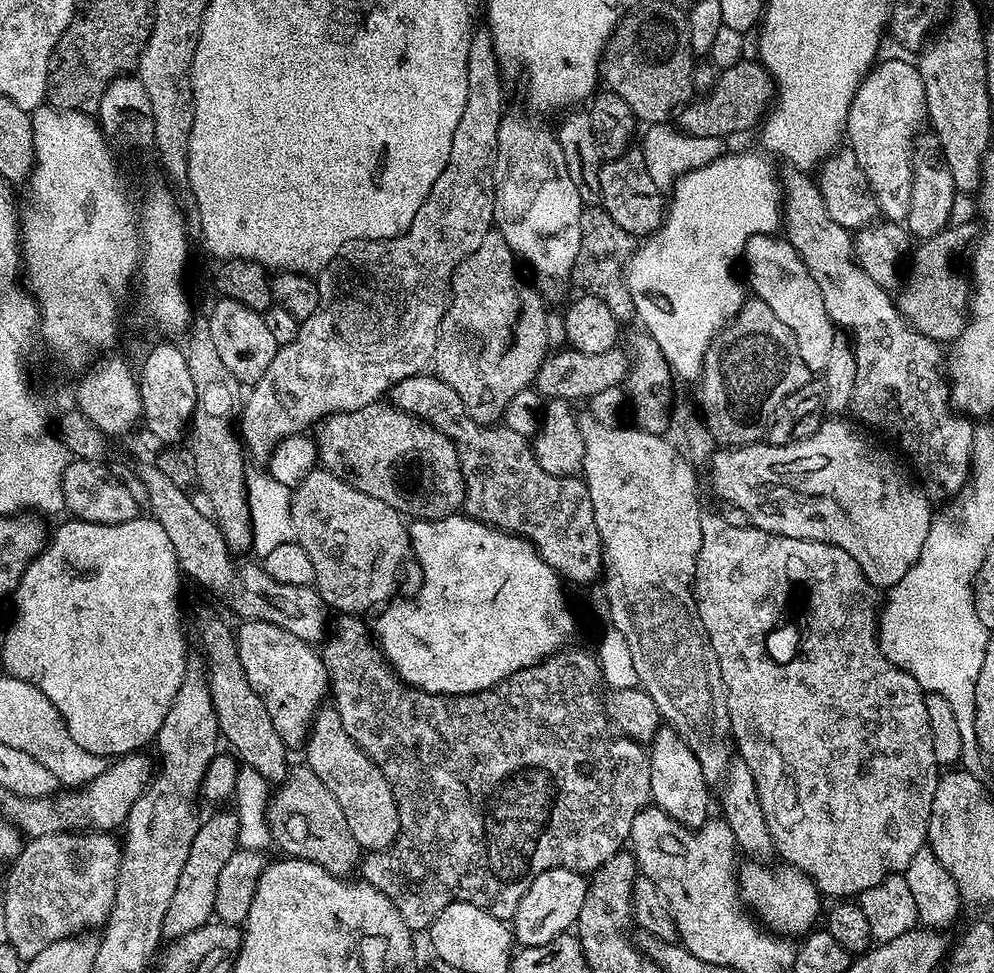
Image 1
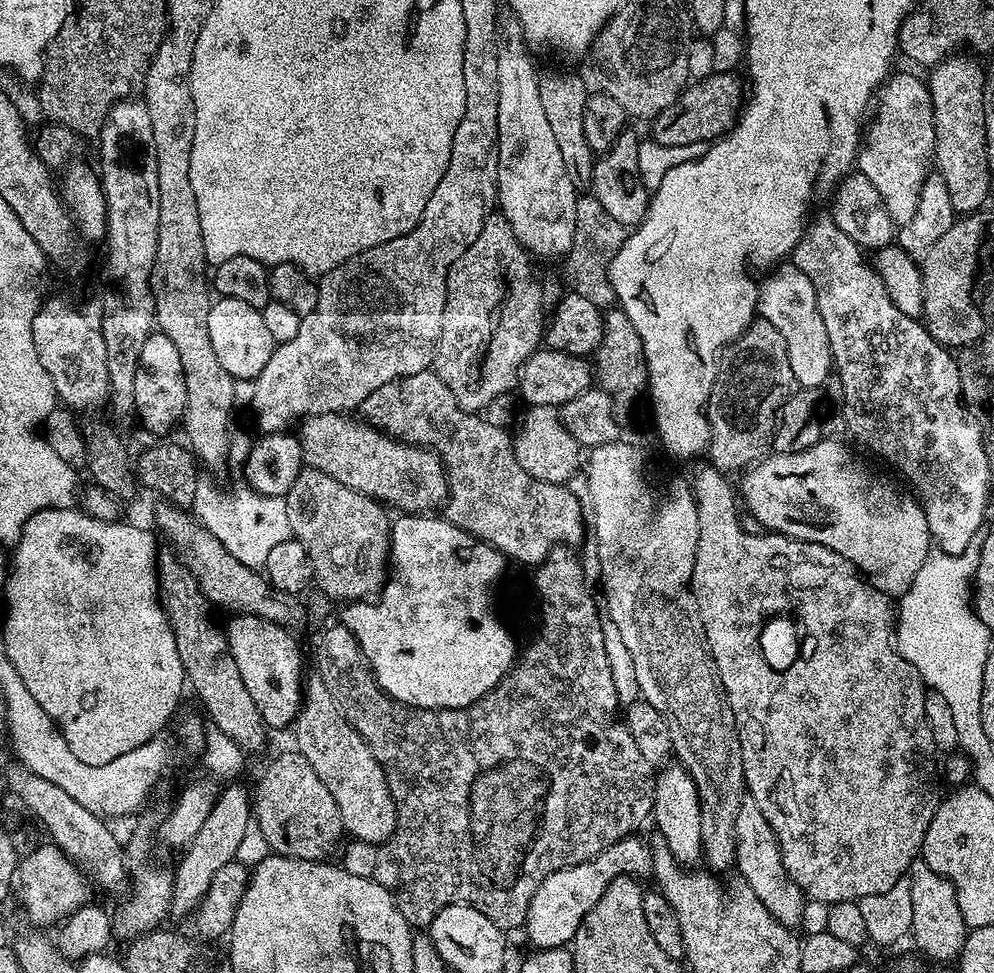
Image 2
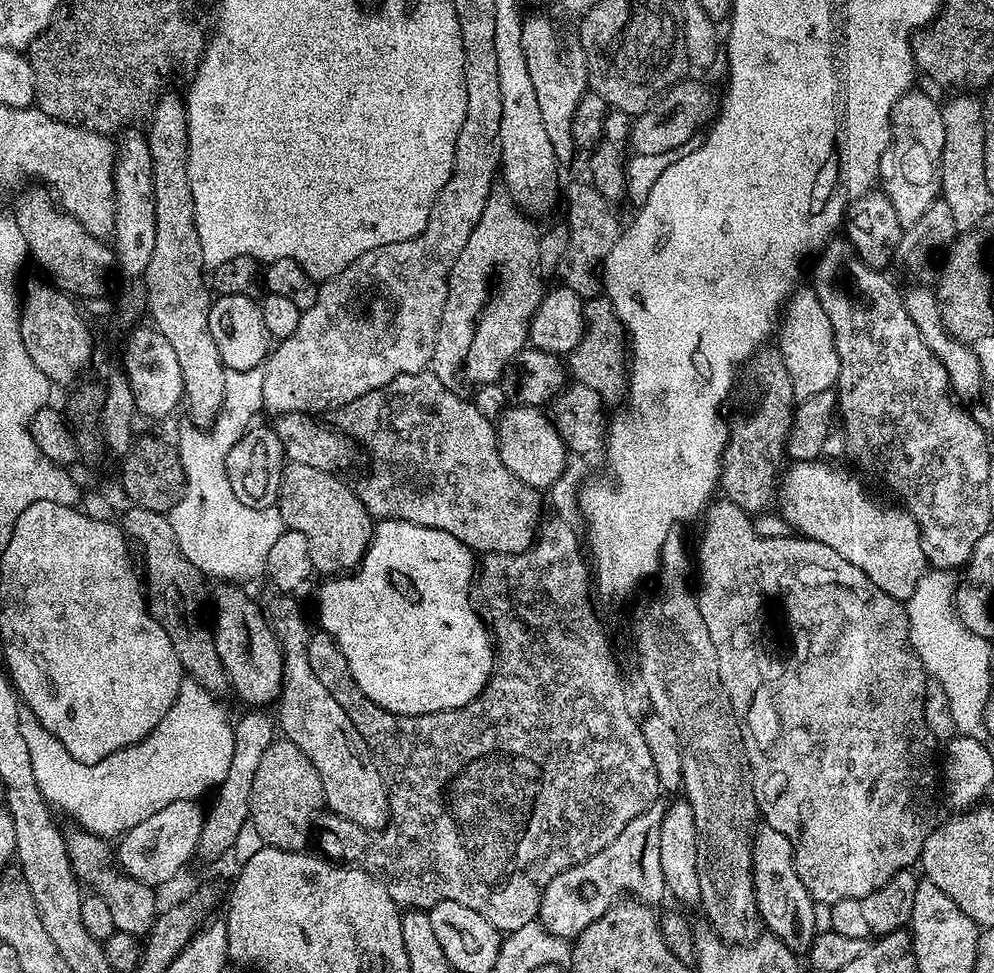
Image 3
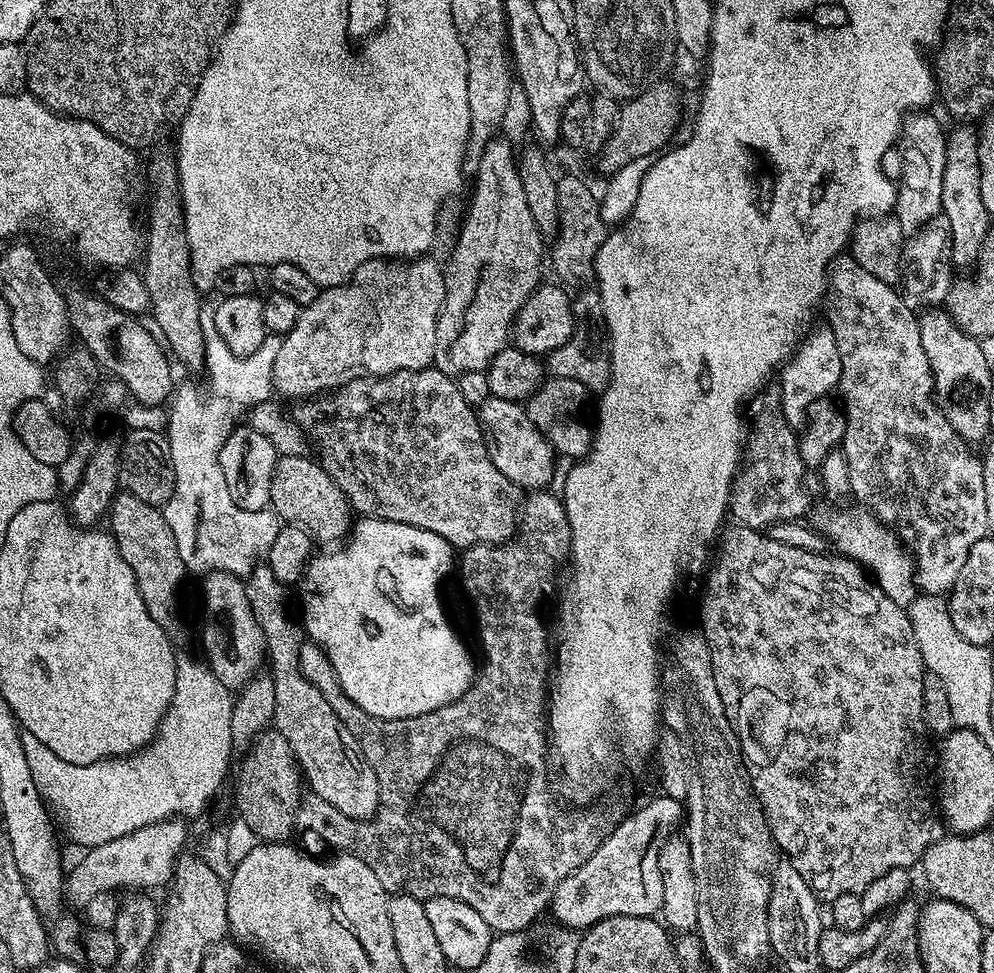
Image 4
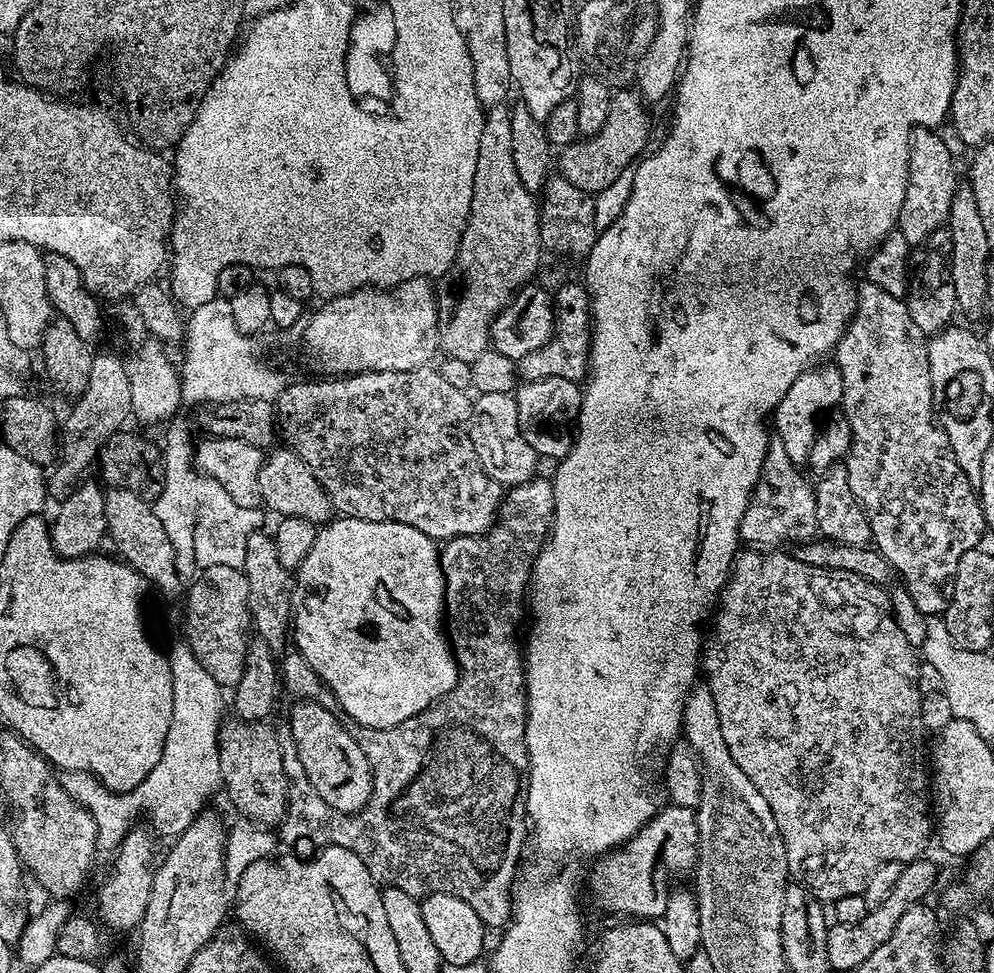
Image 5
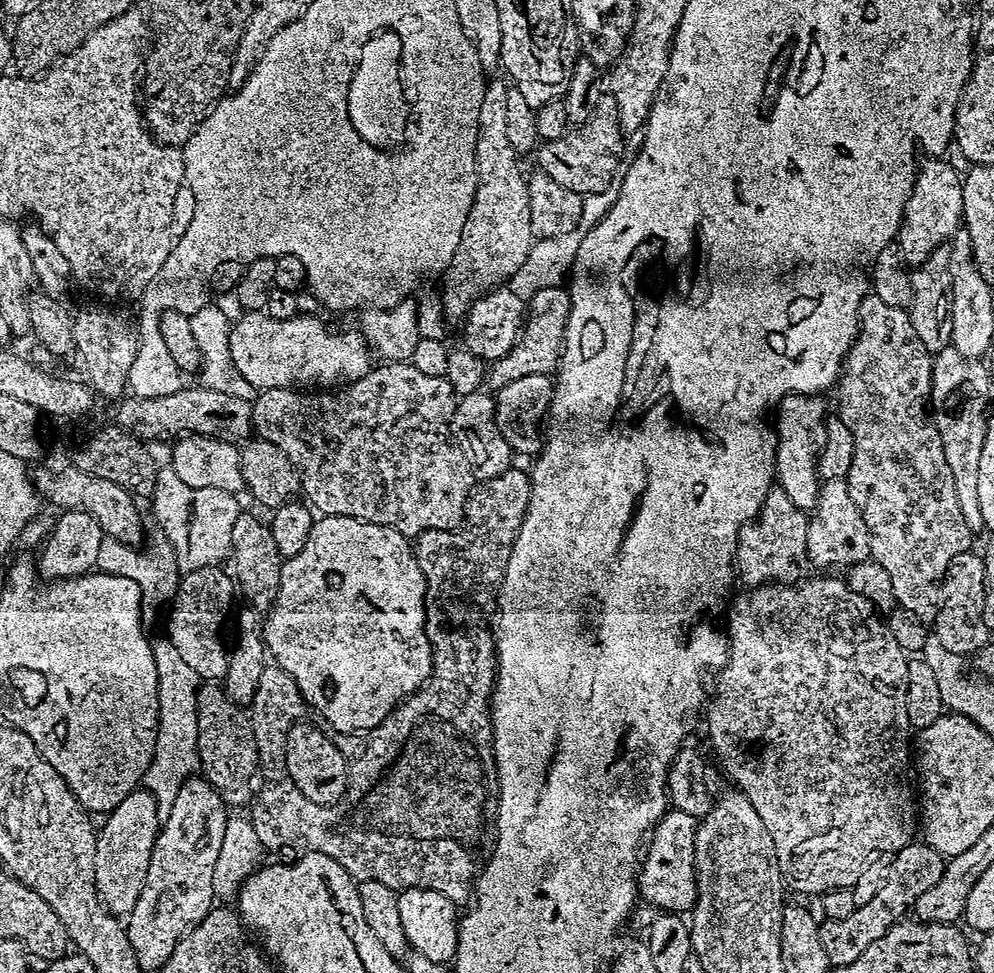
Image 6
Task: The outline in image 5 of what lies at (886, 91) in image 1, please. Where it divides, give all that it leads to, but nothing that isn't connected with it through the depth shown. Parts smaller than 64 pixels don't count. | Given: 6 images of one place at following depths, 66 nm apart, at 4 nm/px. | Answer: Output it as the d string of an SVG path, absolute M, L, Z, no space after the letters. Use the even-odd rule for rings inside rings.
M920 130L915 133L914 143L908 150L908 185L902 202L902 210L898 221L898 231L906 238L909 246L920 246L931 237L936 228L945 227L948 211L952 205L952 198L956 193L958 181L952 173L952 152L946 141L936 130Z

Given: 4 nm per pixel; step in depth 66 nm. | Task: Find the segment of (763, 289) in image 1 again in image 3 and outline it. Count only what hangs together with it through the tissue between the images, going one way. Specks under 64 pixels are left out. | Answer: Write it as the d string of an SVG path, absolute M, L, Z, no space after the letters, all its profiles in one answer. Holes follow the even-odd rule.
M797 287L788 297L778 324L780 345L778 351L790 374L790 392L793 397L803 398L830 392L836 388L836 379L840 377L840 359L834 346L834 330L822 302L818 302L811 287Z

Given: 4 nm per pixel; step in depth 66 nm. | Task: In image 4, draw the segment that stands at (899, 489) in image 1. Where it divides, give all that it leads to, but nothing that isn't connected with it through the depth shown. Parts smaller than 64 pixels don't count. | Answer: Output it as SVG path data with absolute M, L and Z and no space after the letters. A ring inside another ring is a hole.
M832 508L828 512L828 516L824 516L818 524L819 531L824 534L830 541L831 547L835 549L841 556L848 557L849 560L856 561L861 568L870 573L871 579L876 581L877 586L892 599L892 601L905 610L911 608L912 603L916 601L918 589L916 586L916 565L903 543L898 539L892 529L886 527L881 520L877 520L871 512L867 510L859 510L848 508L842 512Z

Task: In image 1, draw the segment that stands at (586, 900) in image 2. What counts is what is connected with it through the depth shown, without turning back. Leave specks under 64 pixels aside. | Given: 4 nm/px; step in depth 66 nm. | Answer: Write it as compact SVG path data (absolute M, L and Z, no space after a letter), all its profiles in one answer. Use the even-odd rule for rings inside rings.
M575 868L546 870L530 882L530 890L522 894L516 913L511 918L510 928L517 945L529 948L542 946L555 936L563 936L575 925L582 902L588 893L589 881Z

